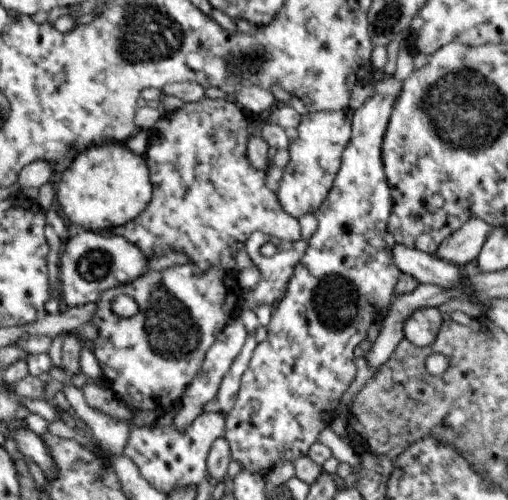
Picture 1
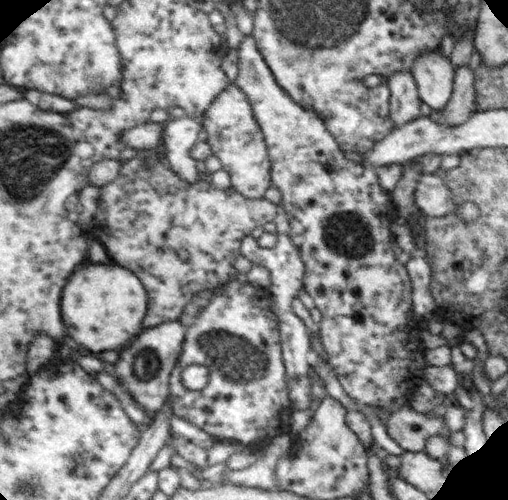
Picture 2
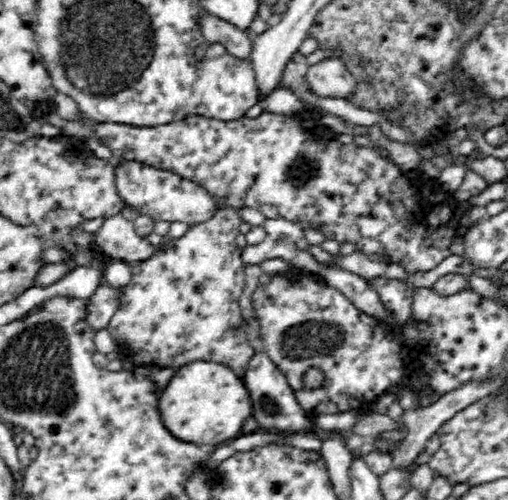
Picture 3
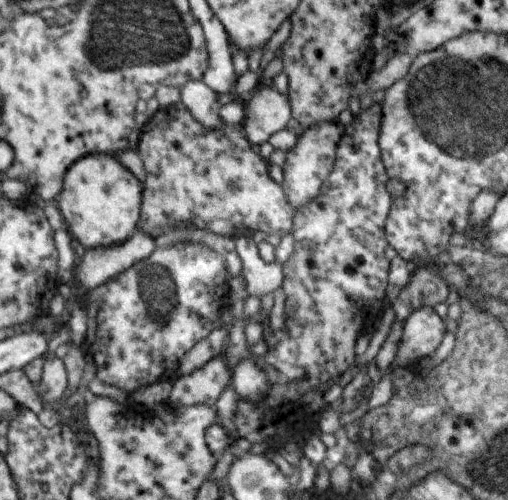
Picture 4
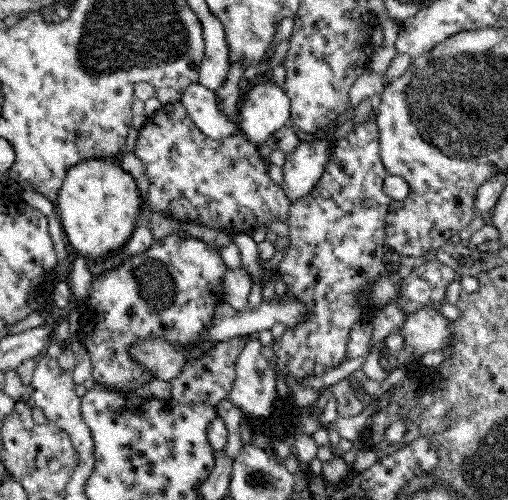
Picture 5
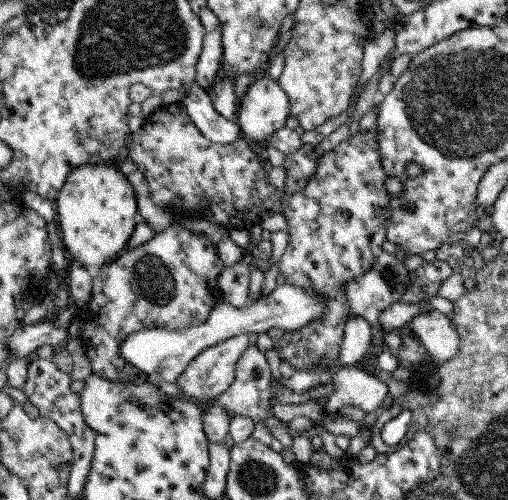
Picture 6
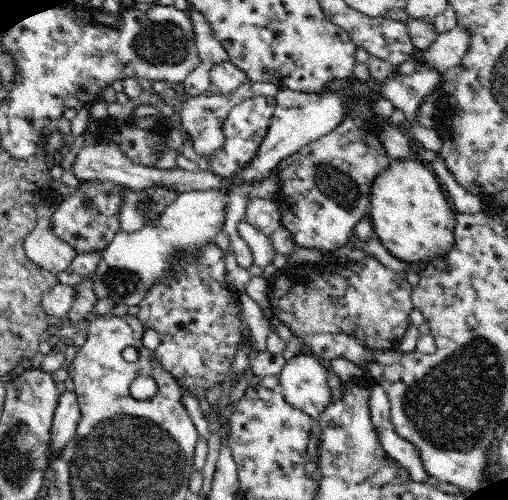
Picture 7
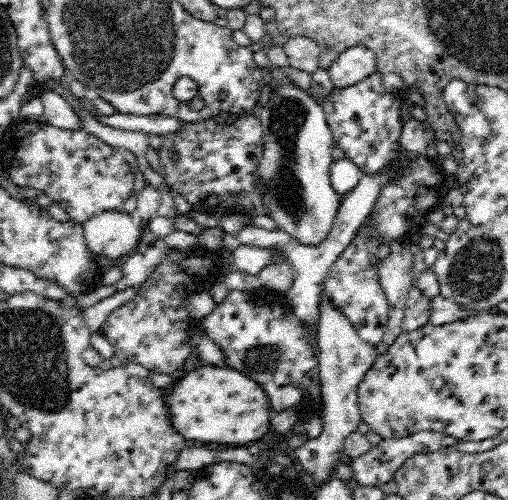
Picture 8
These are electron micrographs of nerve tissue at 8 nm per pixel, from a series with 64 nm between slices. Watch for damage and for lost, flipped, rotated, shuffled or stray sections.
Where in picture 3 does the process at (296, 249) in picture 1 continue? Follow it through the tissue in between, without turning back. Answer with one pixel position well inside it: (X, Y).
(287, 240)

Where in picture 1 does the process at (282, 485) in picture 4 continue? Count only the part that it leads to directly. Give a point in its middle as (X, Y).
(250, 489)

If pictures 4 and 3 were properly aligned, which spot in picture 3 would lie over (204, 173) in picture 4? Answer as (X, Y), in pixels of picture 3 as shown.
(178, 302)

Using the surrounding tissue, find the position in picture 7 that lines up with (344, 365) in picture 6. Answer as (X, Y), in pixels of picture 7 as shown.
(125, 182)

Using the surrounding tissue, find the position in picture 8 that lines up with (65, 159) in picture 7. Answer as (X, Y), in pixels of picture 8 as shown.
(424, 127)

